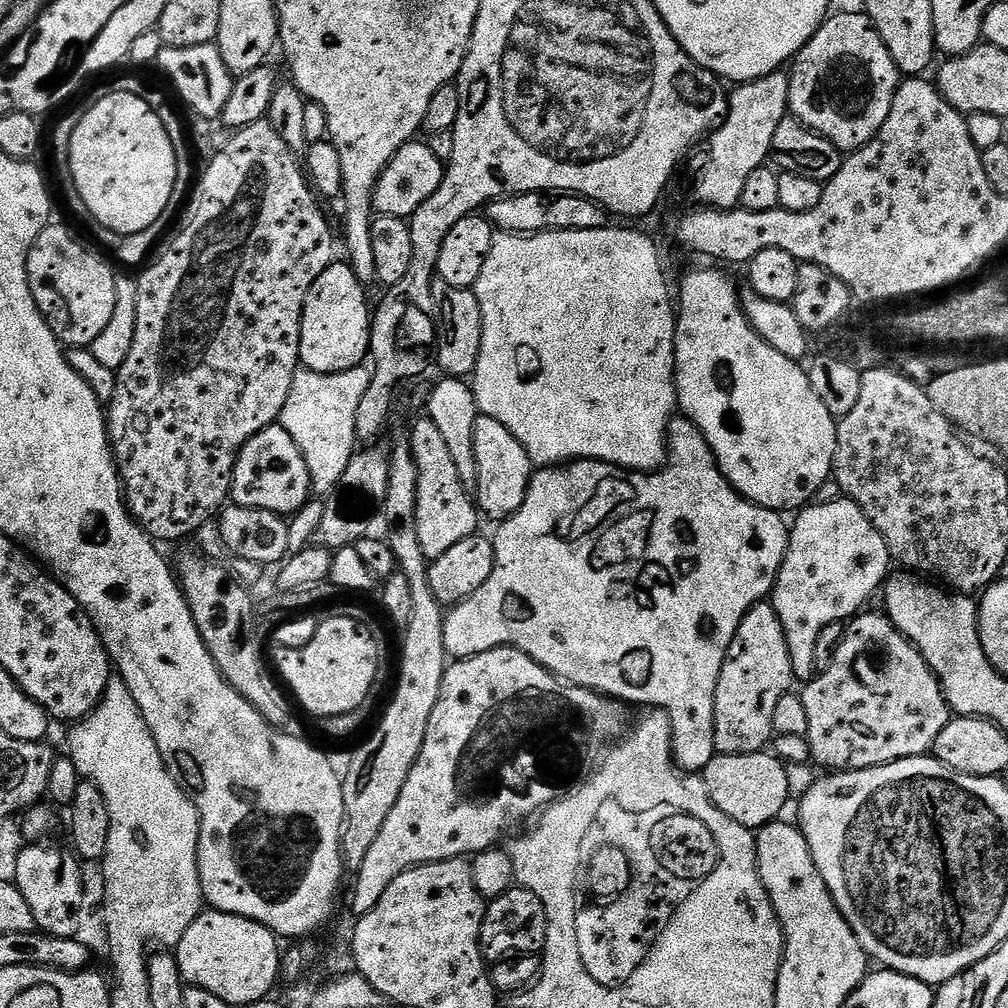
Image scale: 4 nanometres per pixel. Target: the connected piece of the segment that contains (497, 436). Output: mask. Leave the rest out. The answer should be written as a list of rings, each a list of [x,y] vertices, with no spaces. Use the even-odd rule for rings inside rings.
[[[477,415],[474,422],[474,450],[478,462],[478,482],[474,489],[478,508],[492,520],[503,522],[511,520],[512,516],[522,506],[526,498],[528,483],[532,481],[534,465],[526,454],[522,442],[502,426],[502,422],[494,422],[494,418]]]

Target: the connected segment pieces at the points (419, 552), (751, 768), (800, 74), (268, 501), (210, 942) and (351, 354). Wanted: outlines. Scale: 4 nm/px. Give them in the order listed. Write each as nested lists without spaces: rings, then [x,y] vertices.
[[[411,443],[396,444],[390,448],[388,461],[388,493],[382,505],[384,524],[388,527],[386,539],[398,565],[399,575],[410,581],[410,591],[414,593],[414,611],[410,622],[403,629],[404,657],[400,660],[400,681],[396,684],[396,693],[380,720],[380,725],[372,732],[372,737],[357,750],[348,764],[348,773],[342,776],[342,802],[344,803],[344,825],[340,839],[340,853],[345,869],[349,873],[359,872],[362,862],[366,862],[366,853],[374,847],[406,778],[418,758],[428,733],[430,714],[442,690],[442,678],[450,657],[444,645],[444,621],[446,608],[434,598],[430,590],[428,566],[422,542],[418,542],[418,466],[412,453]]]
[[[768,750],[729,756],[717,754],[704,767],[702,775],[706,794],[710,794],[710,802],[714,802],[722,814],[734,818],[734,822],[753,830],[781,819],[783,812],[780,811],[790,803],[786,765],[780,757]]]
[[[857,10],[840,12],[837,16],[836,13],[829,15],[814,38],[810,38],[810,42],[806,42],[806,46],[791,61],[788,81],[789,113],[805,128],[829,140],[841,153],[851,154],[857,148],[865,148],[878,134],[878,130],[882,130],[890,114],[896,89],[902,83],[902,74],[897,70],[894,58],[890,58],[890,50],[886,42],[882,42],[871,18]]]
[[[274,423],[266,430],[254,434],[254,438],[246,442],[246,446],[240,451],[240,457],[232,475],[230,500],[233,505],[272,511],[280,517],[288,518],[303,504],[307,504],[312,495],[312,479],[310,470],[306,466],[306,458],[302,458],[302,450],[298,450],[294,438],[290,438],[290,434],[286,434],[286,430],[280,427],[279,423]]]
[[[205,910],[198,918],[194,918],[194,922],[190,922],[190,930],[186,930],[186,934],[182,934],[182,938],[176,943],[174,955],[178,962],[178,970],[189,985],[210,990],[210,994],[218,994],[218,998],[222,998],[222,1002],[226,1002],[229,1006],[236,1004],[250,1006],[265,999],[271,993],[268,991],[275,986],[276,979],[281,979],[282,948],[280,952],[276,943],[278,943],[276,933],[258,922],[234,914]]]
[[[333,262],[310,286],[300,327],[300,363],[315,372],[345,372],[369,359],[372,342],[370,304],[365,285],[347,262]]]

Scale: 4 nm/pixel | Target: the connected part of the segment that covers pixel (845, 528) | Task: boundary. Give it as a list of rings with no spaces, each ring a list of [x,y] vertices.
[[[841,498],[825,504],[813,503],[797,516],[800,517],[790,524],[786,558],[776,576],[776,587],[772,590],[770,603],[786,634],[792,675],[797,681],[807,682],[813,679],[816,672],[816,647],[822,630],[826,630],[826,626],[831,624],[851,621],[865,607],[870,594],[887,581],[890,575],[890,557],[882,534],[874,530],[870,518],[862,514],[853,500]]]

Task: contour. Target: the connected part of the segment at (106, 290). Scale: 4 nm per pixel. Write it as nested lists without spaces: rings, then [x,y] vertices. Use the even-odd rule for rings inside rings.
[[[49,223],[48,227],[42,230],[42,234],[38,234],[38,238],[34,242],[34,246],[28,251],[28,285],[34,294],[34,302],[38,306],[38,310],[44,316],[44,321],[50,326],[50,330],[55,334],[61,345],[68,348],[87,348],[93,342],[94,338],[98,338],[98,334],[102,334],[102,330],[106,330],[106,325],[110,323],[110,318],[114,314],[114,298],[116,297],[117,273],[112,273],[112,268],[100,256],[95,256],[82,241],[76,240],[76,236],[64,224]]]

